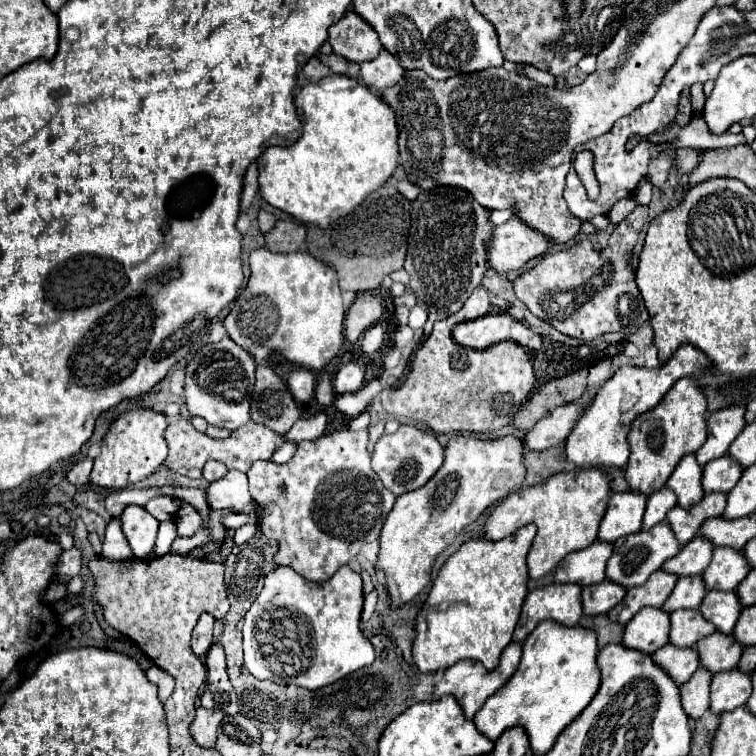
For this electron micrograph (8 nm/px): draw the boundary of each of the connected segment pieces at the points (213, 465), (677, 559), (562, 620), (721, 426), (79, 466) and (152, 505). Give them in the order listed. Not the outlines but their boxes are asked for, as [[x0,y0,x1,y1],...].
[[204,461,226,483],[662,535,712,577],[512,585,582,643],[696,407,744,465],[66,459,92,487],[146,497,178,522]]

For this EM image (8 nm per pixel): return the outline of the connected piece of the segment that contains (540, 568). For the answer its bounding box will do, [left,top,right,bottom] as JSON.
[484,469,608,579]

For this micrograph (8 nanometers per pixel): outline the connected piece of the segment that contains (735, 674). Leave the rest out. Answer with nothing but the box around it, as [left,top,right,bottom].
[710,669,750,715]

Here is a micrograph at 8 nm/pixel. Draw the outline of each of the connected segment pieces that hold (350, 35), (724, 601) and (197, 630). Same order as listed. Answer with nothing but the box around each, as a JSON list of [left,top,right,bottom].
[[328,11,382,63],[700,591,742,635],[192,613,214,655]]

